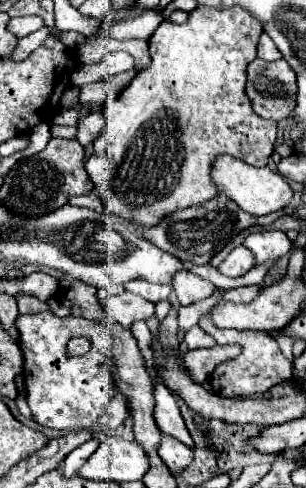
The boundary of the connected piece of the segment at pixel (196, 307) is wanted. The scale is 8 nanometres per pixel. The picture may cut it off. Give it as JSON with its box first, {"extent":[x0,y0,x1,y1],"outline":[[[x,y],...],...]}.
{"extent":[178,287,226,341],"outline":[[[216,287],[212,297],[204,299],[204,301],[198,301],[198,303],[192,303],[192,305],[186,305],[186,307],[180,307],[178,309],[178,341],[182,341],[184,331],[194,327],[204,313],[208,313],[216,303],[220,303],[224,299],[224,295],[226,295],[226,289]]]}

